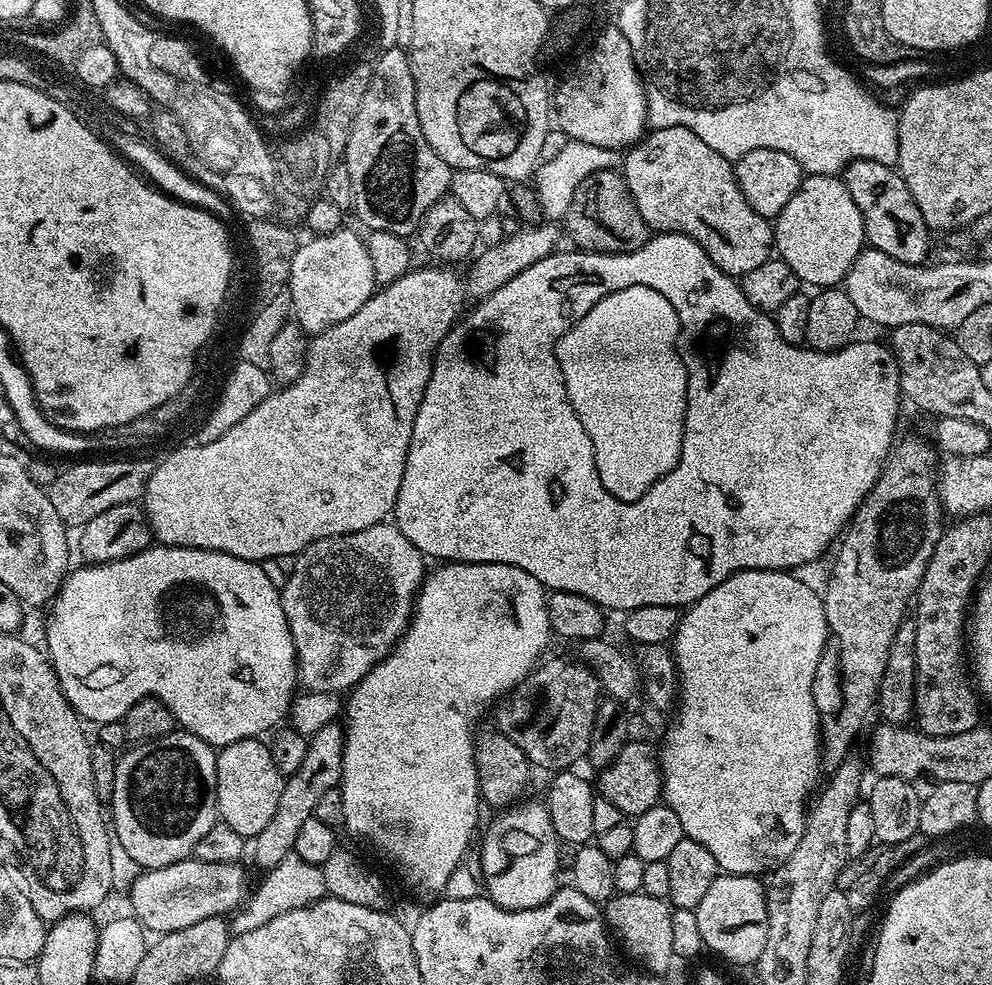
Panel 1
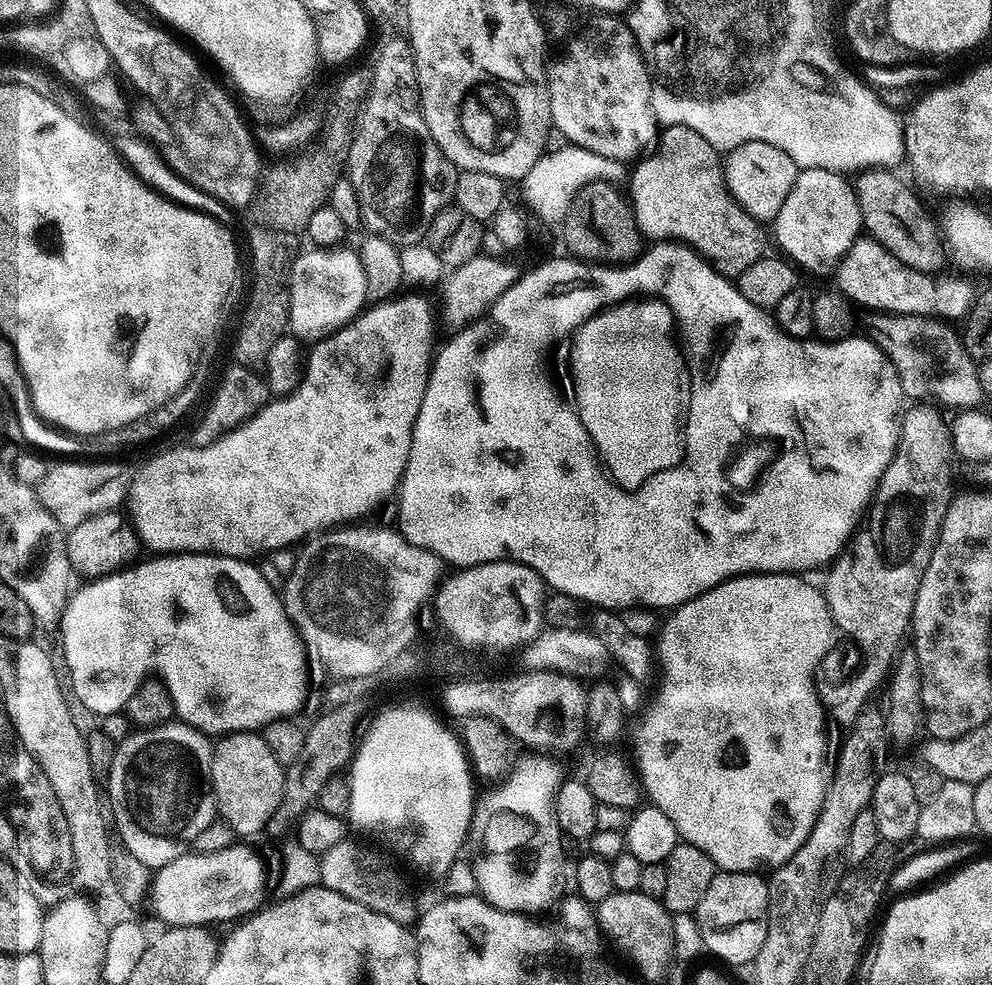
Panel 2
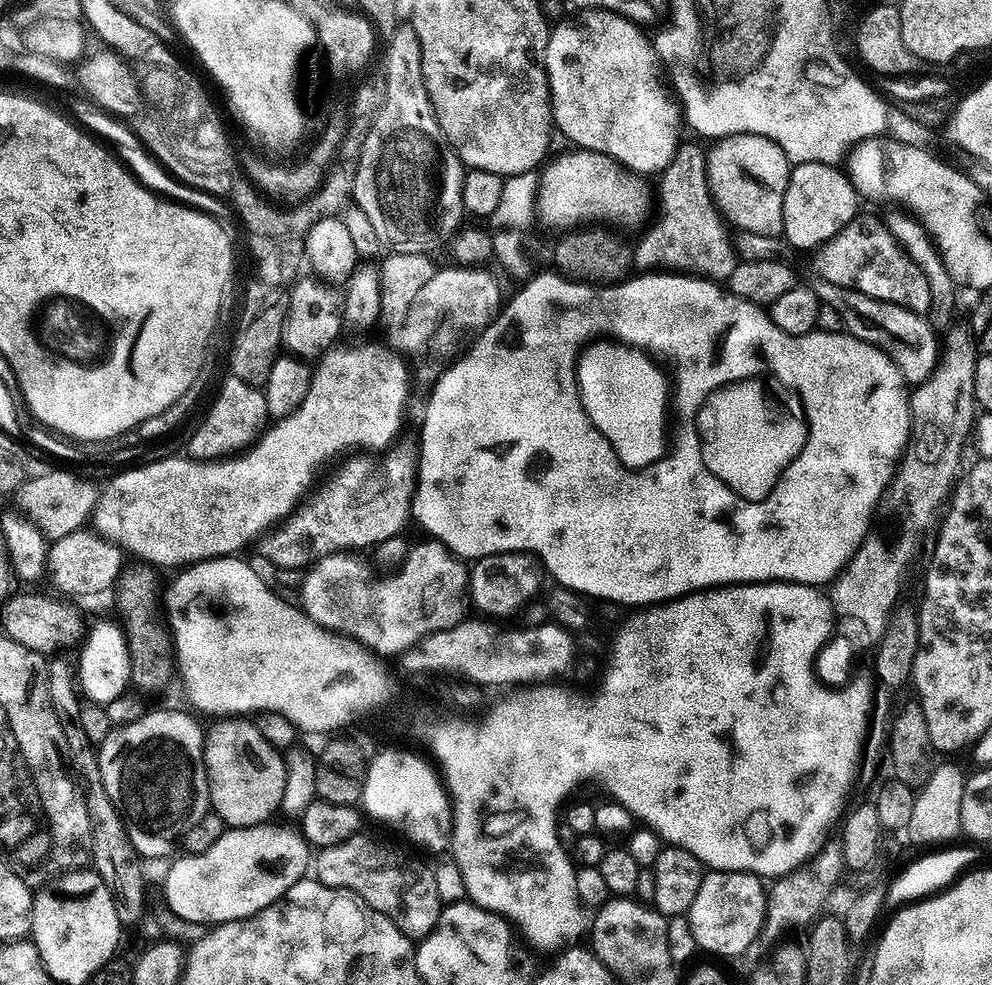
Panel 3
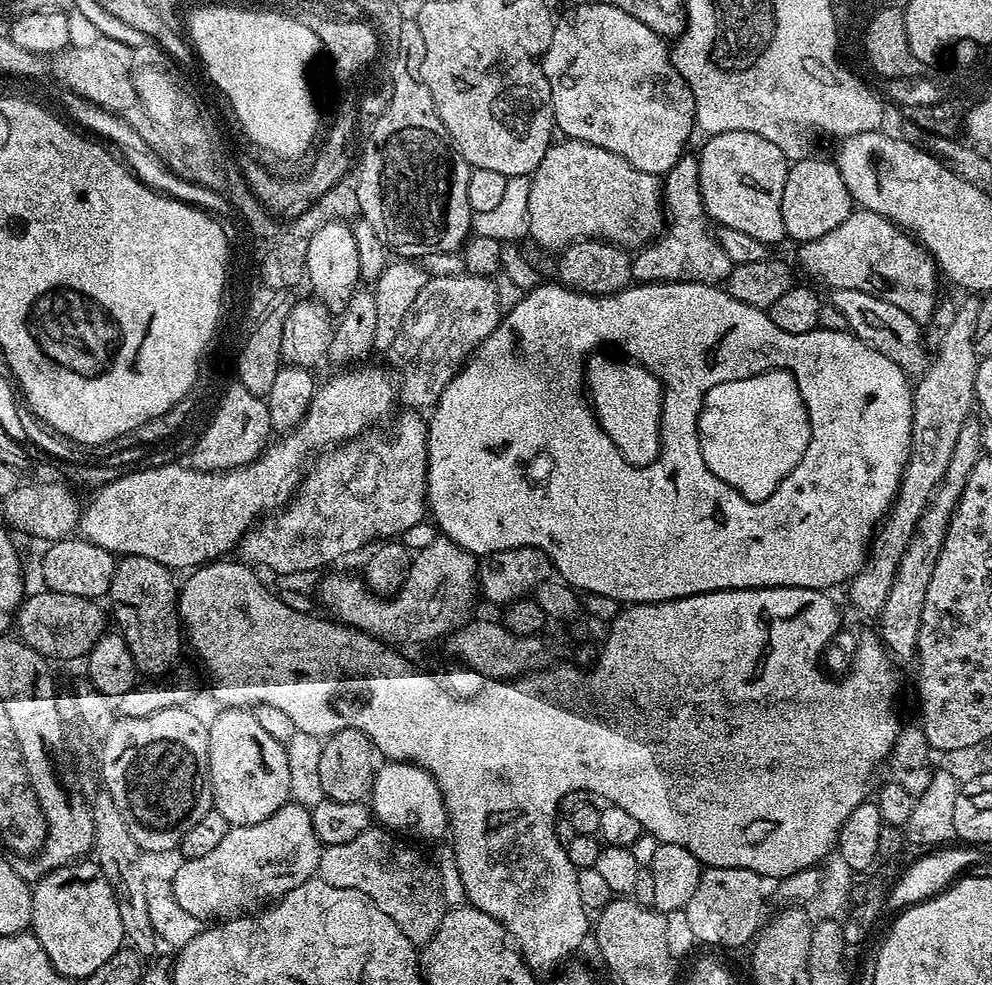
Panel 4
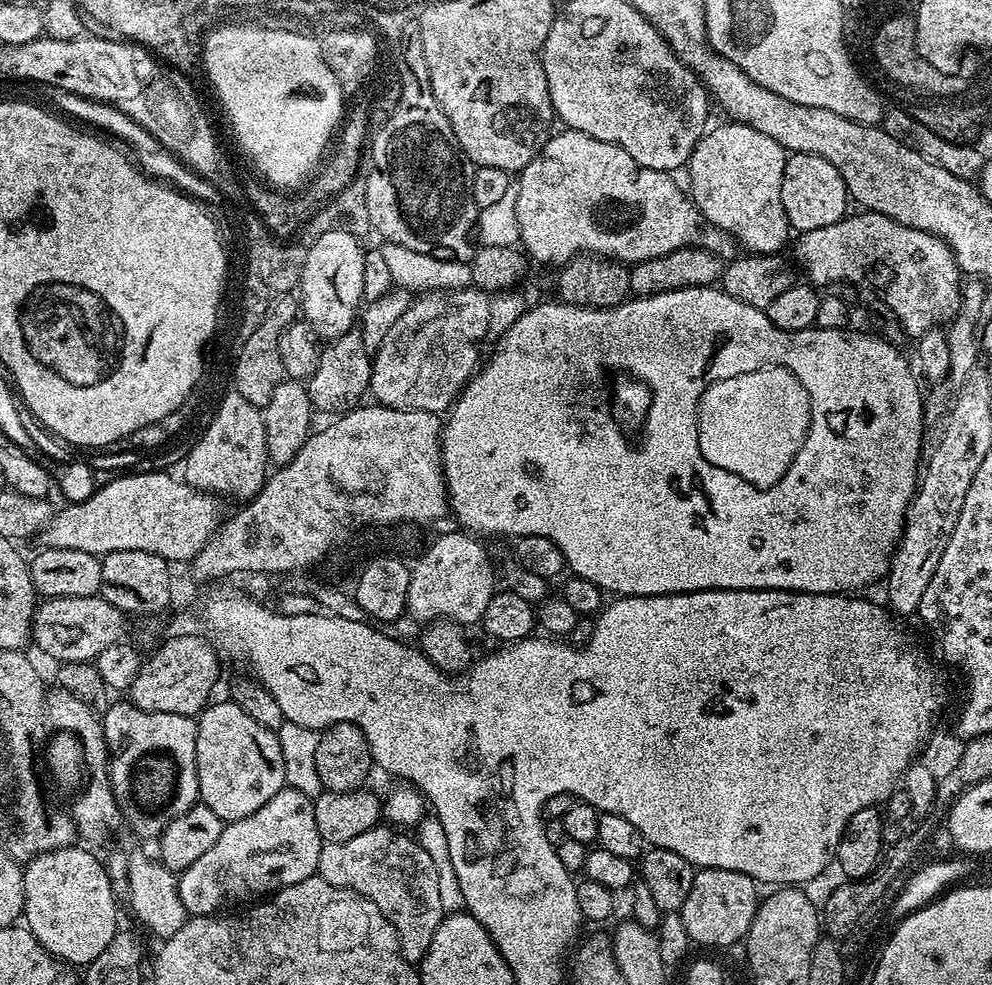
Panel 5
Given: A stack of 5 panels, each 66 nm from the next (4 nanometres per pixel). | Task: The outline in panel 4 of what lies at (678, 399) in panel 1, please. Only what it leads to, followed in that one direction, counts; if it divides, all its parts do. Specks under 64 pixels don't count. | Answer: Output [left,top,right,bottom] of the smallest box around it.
[586,354,664,466]

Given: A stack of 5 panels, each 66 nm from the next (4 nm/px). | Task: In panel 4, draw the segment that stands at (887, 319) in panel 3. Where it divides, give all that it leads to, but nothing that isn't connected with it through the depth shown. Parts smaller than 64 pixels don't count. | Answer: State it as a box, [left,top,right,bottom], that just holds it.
[828,288,930,376]

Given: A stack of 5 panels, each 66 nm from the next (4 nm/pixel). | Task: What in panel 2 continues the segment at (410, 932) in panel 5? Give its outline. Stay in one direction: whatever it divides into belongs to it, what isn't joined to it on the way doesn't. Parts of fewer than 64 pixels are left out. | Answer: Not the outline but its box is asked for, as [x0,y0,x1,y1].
[320,838,417,926]

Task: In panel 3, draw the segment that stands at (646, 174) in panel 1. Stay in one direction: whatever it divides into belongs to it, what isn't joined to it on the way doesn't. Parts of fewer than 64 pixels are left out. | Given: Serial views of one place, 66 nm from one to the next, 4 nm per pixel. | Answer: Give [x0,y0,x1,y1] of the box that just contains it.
[635,143,738,282]

